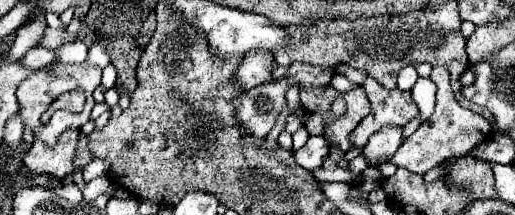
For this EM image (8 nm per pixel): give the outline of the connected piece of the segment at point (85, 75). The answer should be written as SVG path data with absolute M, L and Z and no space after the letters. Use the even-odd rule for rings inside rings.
M86 62L82 64L74 64L74 66L64 66L64 64L52 64L52 66L46 66L42 70L36 70L28 80L20 82L18 90L16 90L16 98L18 98L18 104L20 104L20 118L22 118L22 124L24 128L30 128L34 132L34 136L42 142L46 142L48 146L54 146L58 136L64 132L64 130L80 130L88 118L90 118L90 110L94 106L94 98L92 98L92 92L94 88L100 84L100 76L102 76L102 70L100 68L92 68L88 66ZM72 90L84 90L86 92L86 106L82 110L82 114L72 114L72 120L68 116L62 116L62 126L42 126L40 124L40 116L48 110L48 106L64 92L72 92Z

